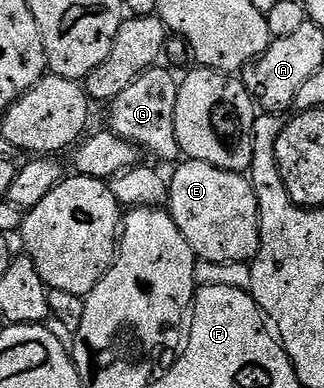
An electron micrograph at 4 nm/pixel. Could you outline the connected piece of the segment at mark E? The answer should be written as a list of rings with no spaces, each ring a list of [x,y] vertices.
[[[185,159],[175,168],[176,173],[170,176],[166,208],[197,257],[210,262],[243,264],[255,260],[260,249],[260,211],[251,179],[197,160]]]

